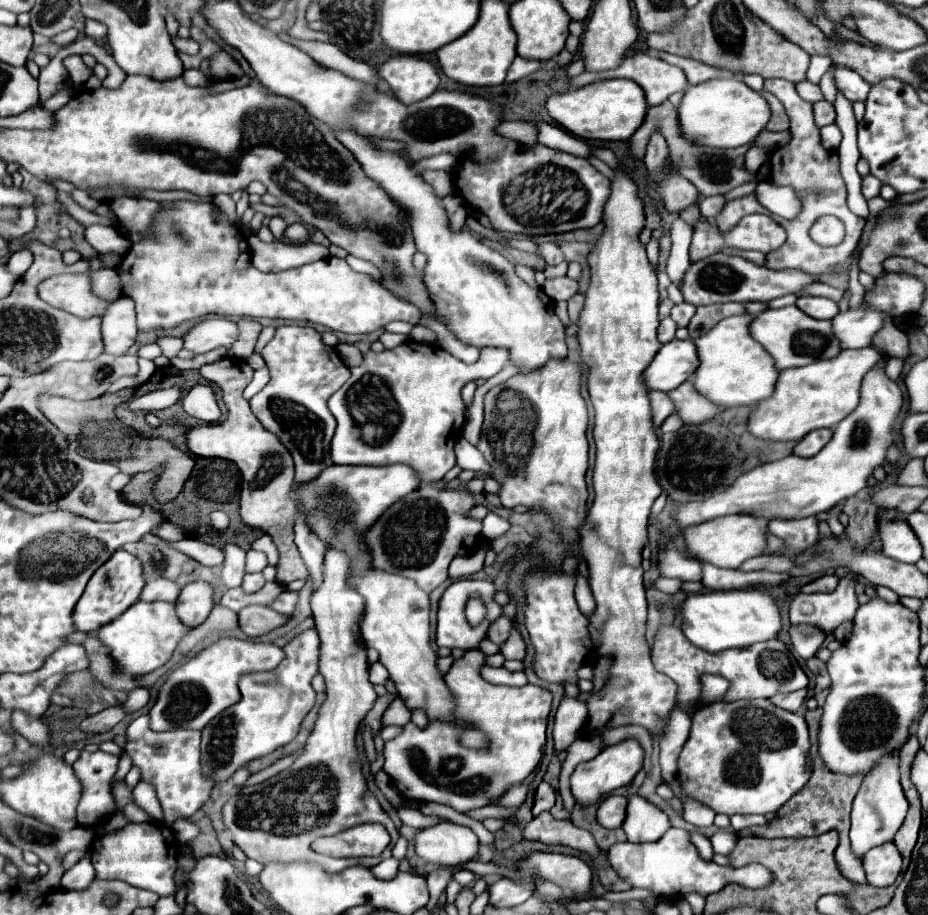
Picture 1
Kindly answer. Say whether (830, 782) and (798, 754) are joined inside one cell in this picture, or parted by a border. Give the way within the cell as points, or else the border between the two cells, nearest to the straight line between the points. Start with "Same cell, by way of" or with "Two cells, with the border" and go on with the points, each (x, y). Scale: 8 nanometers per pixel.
Two cells, with the border (776, 812), (808, 784), (813, 773), (813, 760), (811, 760), (810, 755), (810, 734), (803, 713)

